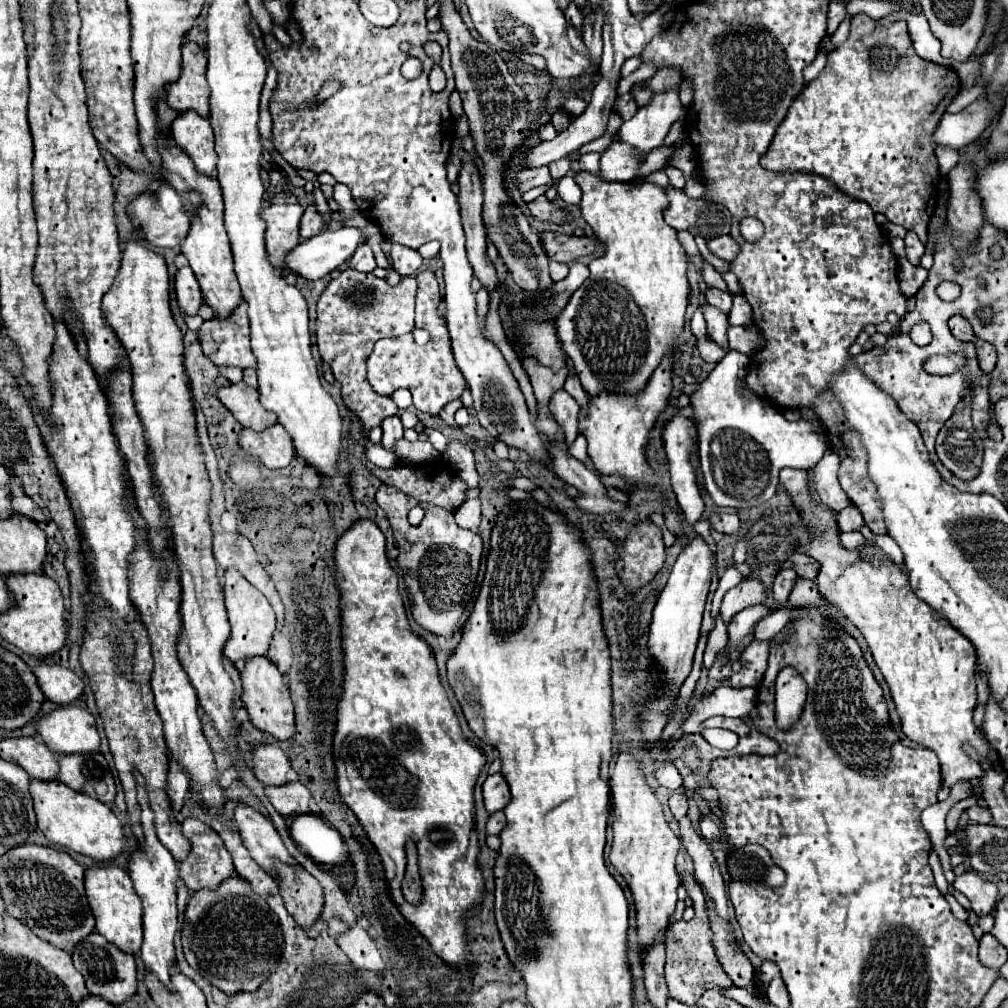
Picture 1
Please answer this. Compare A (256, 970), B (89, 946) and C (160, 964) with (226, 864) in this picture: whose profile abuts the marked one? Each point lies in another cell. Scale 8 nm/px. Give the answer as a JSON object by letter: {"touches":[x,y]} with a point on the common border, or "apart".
{"A":{"touches":[213,888]},"B":"apart","C":{"touches":[178,872]}}

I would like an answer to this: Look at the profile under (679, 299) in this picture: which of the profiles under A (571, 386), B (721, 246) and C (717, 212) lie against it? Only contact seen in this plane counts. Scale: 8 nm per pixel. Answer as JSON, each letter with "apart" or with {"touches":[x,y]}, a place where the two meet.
{"A":{"touches":[580,382]},"B":"apart","C":{"touches":[664,210]}}

